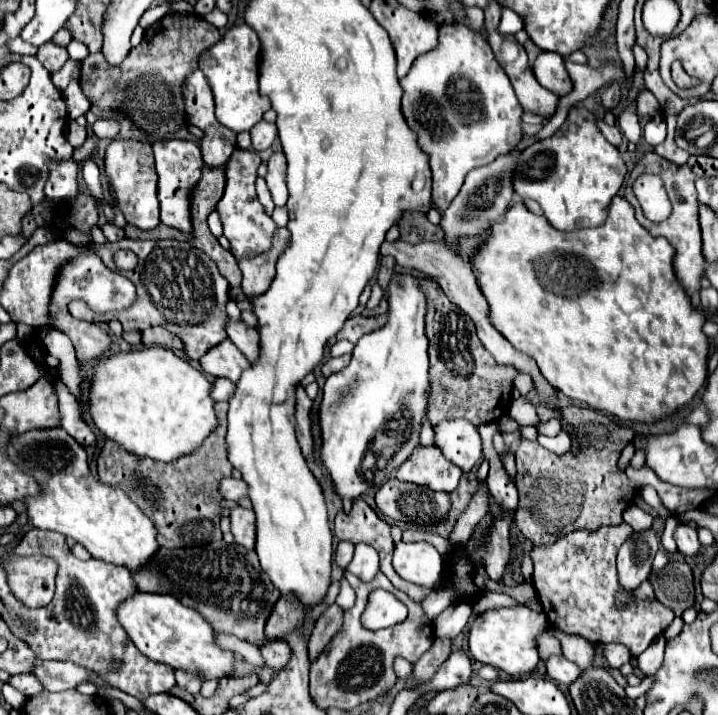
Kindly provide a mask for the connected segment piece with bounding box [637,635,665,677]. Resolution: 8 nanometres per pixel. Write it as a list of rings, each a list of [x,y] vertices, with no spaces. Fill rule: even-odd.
[[[657,637],[639,657],[637,657],[637,663],[639,663],[639,669],[643,671],[643,675],[653,675],[661,663],[663,663],[663,651],[665,651],[665,637]]]

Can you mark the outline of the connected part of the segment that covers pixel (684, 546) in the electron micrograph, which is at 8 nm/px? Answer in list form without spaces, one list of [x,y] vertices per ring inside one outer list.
[[[679,523],[675,533],[673,533],[673,539],[677,543],[677,549],[687,557],[695,557],[699,553],[699,549],[701,549],[701,543],[697,539],[697,529],[691,527],[691,525]]]

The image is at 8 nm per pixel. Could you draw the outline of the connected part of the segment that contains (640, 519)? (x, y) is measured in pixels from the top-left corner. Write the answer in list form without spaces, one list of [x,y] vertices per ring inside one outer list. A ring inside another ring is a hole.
[[[627,509],[623,513],[623,521],[629,523],[633,527],[633,531],[645,531],[651,527],[653,523],[653,517],[641,509]]]

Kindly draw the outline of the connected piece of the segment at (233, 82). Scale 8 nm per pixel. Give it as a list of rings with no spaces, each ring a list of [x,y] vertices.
[[[247,23],[231,27],[219,43],[209,47],[199,57],[199,67],[209,79],[215,95],[217,119],[235,133],[249,131],[255,123],[261,121],[263,113],[271,109],[271,101],[267,97],[261,97],[257,91],[259,59],[261,59],[261,41]]]

